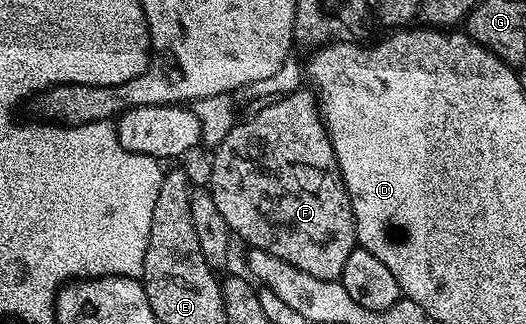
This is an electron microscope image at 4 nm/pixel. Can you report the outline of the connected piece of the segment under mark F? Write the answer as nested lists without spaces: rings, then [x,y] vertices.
[[[301,87],[292,93],[269,100],[263,107],[265,109],[258,110],[253,117],[248,117],[245,121],[243,119],[237,120],[233,129],[222,139],[220,145],[214,149],[214,152],[211,154],[213,155],[212,170],[208,173],[206,188],[211,193],[214,203],[218,206],[222,219],[226,219],[229,229],[232,230],[239,240],[241,237],[245,241],[245,246],[266,251],[270,255],[274,255],[278,259],[298,267],[298,271],[306,271],[318,279],[337,280],[342,267],[346,267],[346,259],[350,259],[350,251],[357,248],[358,245],[356,240],[356,220],[352,214],[352,204],[348,198],[348,192],[336,162],[334,147],[328,138],[328,132],[324,126],[324,118],[320,115],[317,94],[311,88]]]

